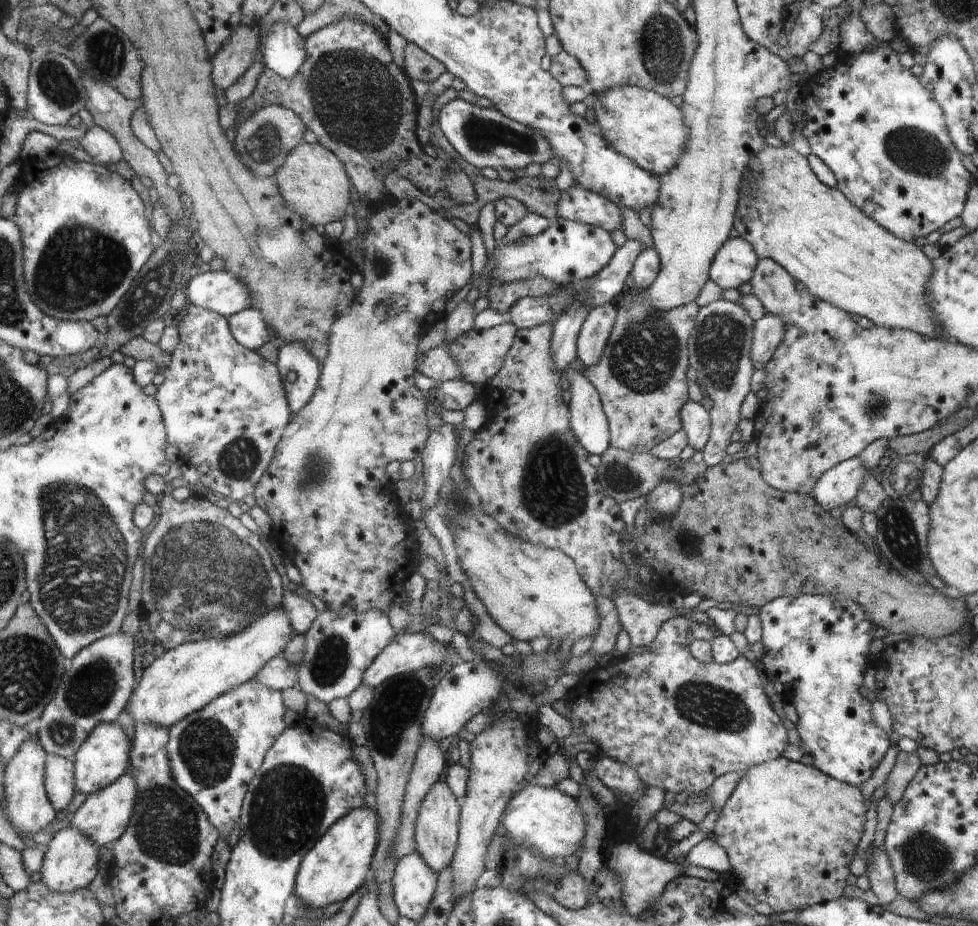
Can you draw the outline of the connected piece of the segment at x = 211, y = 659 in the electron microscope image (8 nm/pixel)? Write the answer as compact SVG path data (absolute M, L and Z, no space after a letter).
M274 608L236 636L191 641L169 649L145 670L131 699L127 711L133 716L135 725L152 722L172 728L180 720L204 710L216 698L254 679L286 646L292 632L290 625L286 610Z

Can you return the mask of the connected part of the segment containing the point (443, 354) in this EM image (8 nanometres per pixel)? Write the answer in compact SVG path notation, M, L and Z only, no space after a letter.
M444 346L434 347L421 355L420 372L438 384L442 381L462 379L457 359L452 358Z

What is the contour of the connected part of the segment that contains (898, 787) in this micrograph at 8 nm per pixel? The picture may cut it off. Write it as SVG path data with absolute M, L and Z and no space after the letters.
M900 751L896 755L896 762L888 774L888 778L885 780L883 797L895 805L902 798L904 791L921 765L922 762L916 756L916 752Z

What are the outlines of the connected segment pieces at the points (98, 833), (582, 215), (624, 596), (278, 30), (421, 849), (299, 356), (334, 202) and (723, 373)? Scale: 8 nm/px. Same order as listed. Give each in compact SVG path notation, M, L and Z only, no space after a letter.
M129 771L121 776L112 786L90 795L84 806L75 812L72 825L90 836L98 846L106 846L110 842L120 840L130 826L132 814L136 812L136 802L140 796L140 784L136 782L135 774Z
M577 183L561 192L559 212L556 214L565 220L590 224L609 232L624 228L619 206Z
M619 590L613 601L621 627L630 636L632 646L647 647L666 620L682 616L680 610L664 604L652 604L631 590Z
M290 22L272 24L268 26L262 38L259 56L272 72L290 80L304 64L306 58L304 39Z
M436 780L428 795L424 796L423 804L420 804L414 834L416 851L437 874L453 859L459 837L460 809L460 801L452 794L447 782L442 780Z
M290 342L288 344L279 343L278 360L275 362L279 370L284 372L284 388L288 388L288 404L292 404L292 417L298 414L314 396L321 374L320 362L304 348L300 342Z
M300 143L288 156L286 162L274 174L274 182L278 184L280 196L290 204L290 208L304 216L308 224L324 226L328 222L340 220L350 202L350 181L344 165L330 152L324 150L318 143Z
M720 299L700 307L699 318L691 334L688 348L691 349L692 368L696 370L696 382L714 404L709 410L710 438L701 450L708 467L722 463L725 458L726 448L731 443L730 436L737 430L741 419L740 406L751 390L751 376L756 369L750 358L754 323L741 304Z

